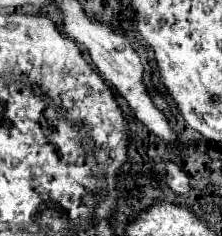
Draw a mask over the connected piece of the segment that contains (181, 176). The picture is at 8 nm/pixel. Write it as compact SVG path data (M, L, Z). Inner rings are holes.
M168 163L168 173L166 173L166 181L168 181L168 187L176 193L176 195L186 195L190 191L190 185L188 185L188 177L186 173L176 165L176 163Z

